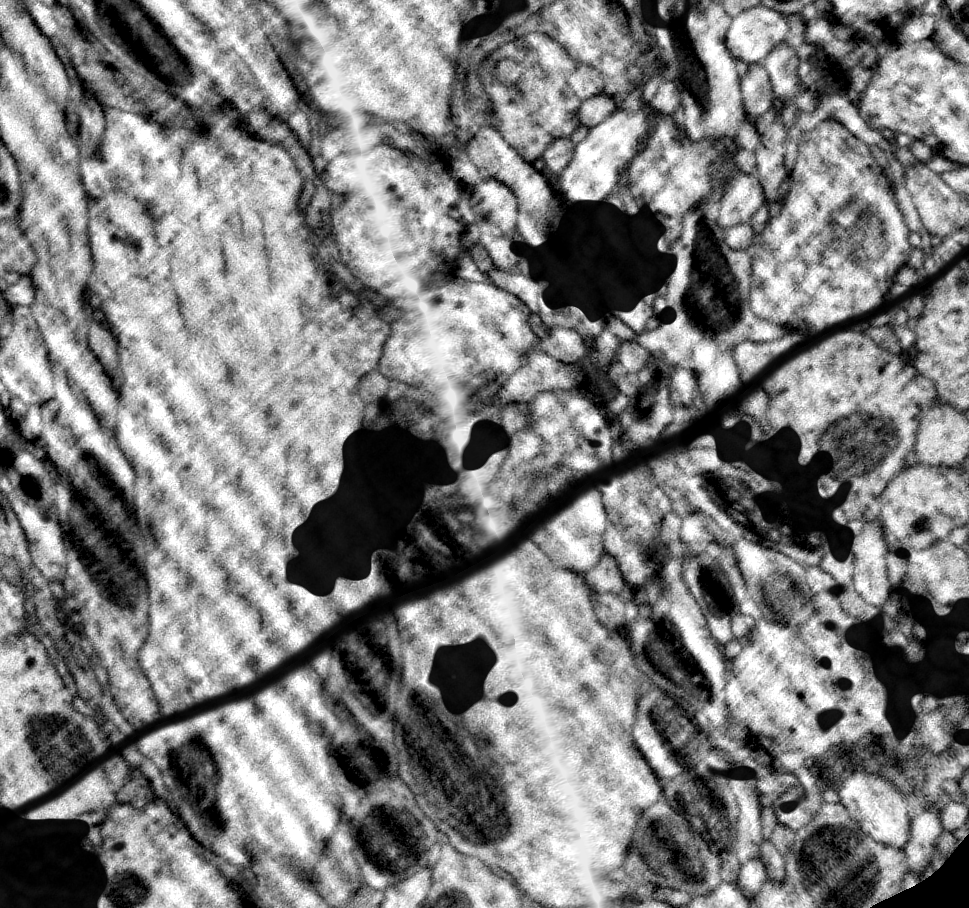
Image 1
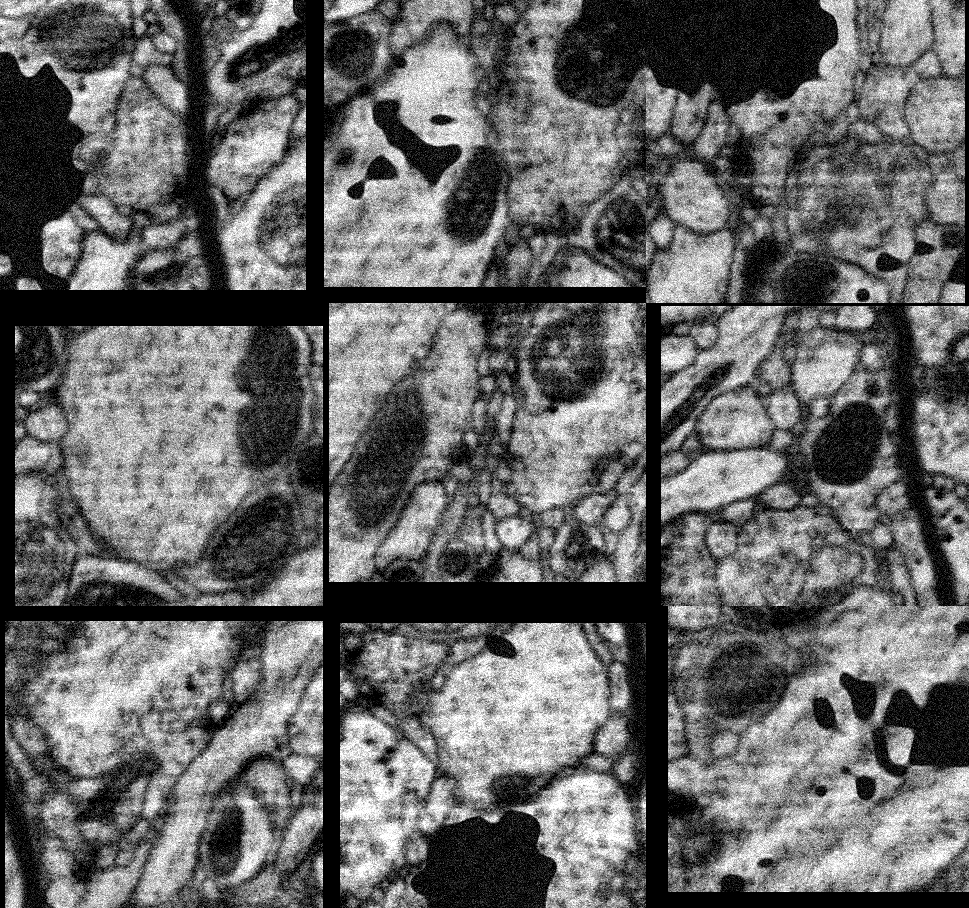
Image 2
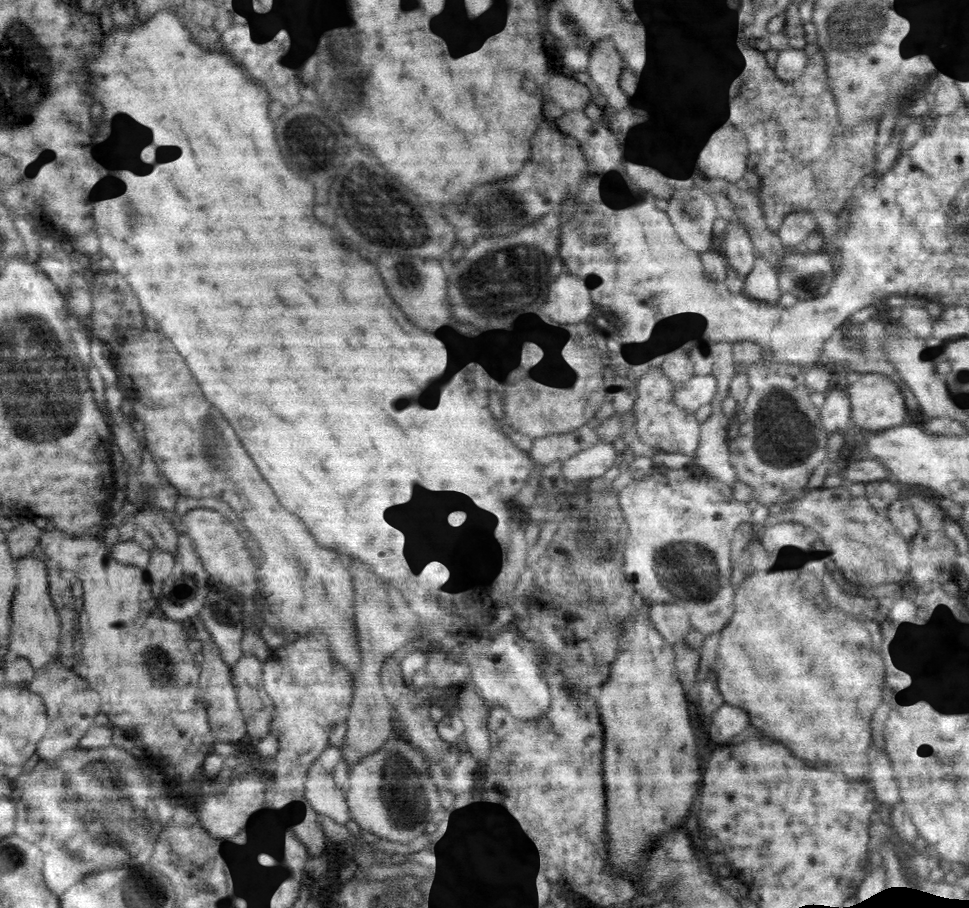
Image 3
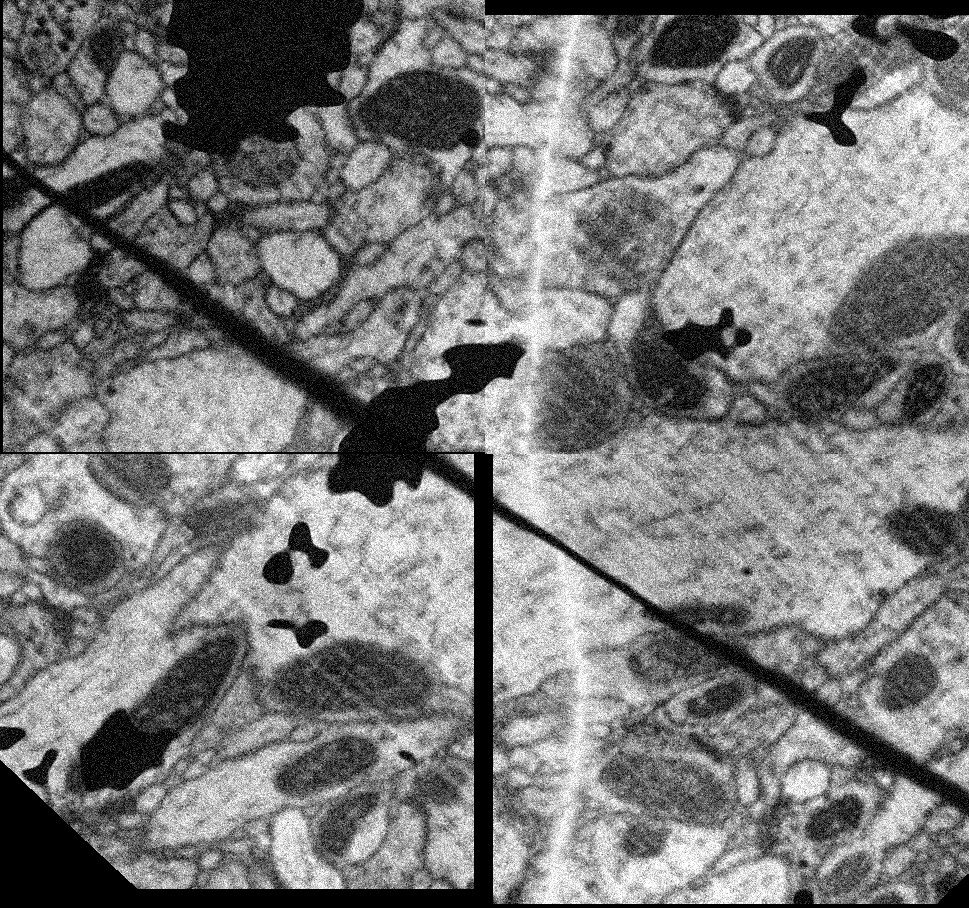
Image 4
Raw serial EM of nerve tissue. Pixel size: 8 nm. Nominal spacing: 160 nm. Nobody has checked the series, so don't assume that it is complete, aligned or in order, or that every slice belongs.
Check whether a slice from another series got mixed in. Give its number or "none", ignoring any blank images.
none

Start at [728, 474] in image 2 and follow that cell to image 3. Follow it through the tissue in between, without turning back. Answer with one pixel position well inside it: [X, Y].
[958, 468]

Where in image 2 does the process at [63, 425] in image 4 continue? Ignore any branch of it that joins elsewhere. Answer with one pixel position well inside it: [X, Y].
[441, 803]

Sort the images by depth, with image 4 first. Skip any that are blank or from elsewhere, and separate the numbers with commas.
4, 1, 2, 3

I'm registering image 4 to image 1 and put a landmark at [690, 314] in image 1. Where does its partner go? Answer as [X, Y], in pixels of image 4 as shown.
[416, 131]

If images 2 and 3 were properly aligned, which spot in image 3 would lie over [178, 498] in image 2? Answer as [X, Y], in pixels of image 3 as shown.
[438, 161]

